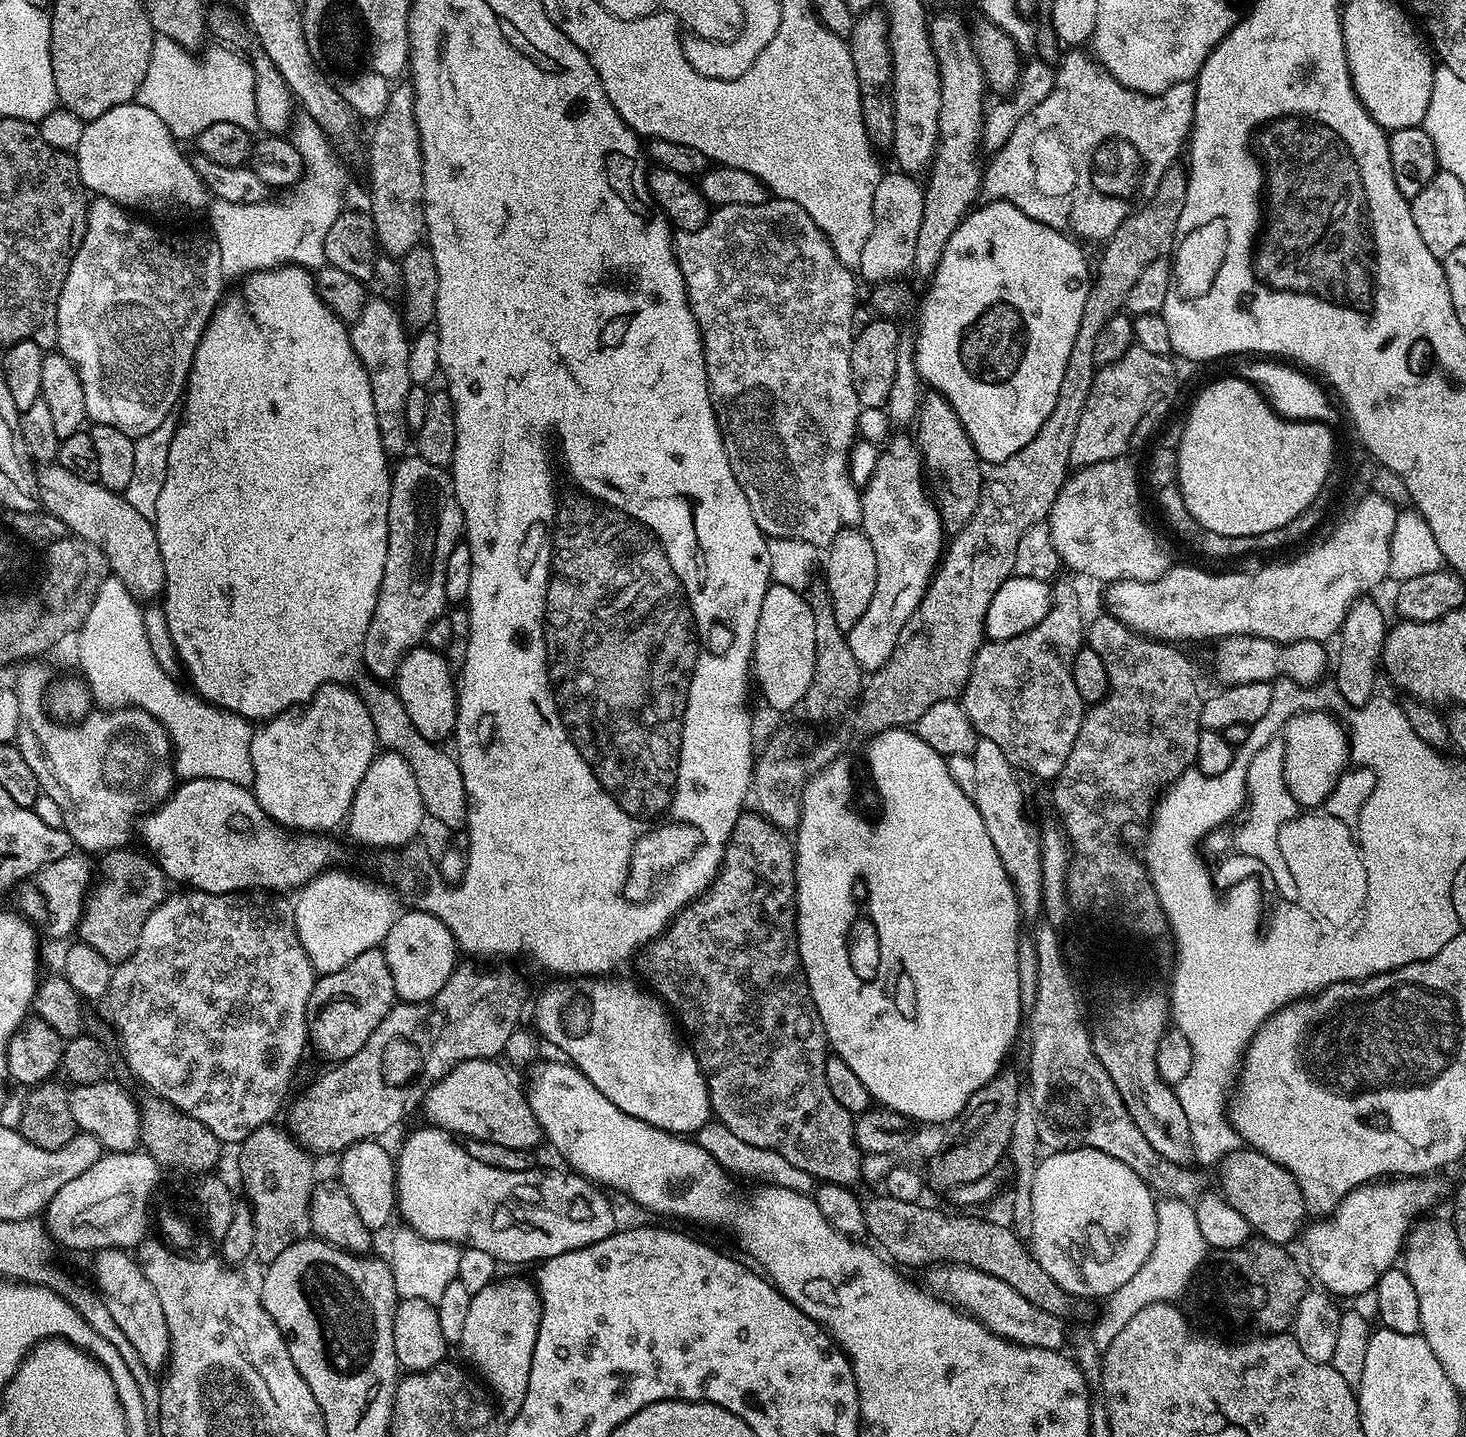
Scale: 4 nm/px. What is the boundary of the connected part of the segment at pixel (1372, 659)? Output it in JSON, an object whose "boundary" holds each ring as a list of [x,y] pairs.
{"boundary":[[[1358,598],[1348,608],[1338,633],[1338,641],[1340,640],[1338,656],[1334,658],[1334,664],[1336,660],[1336,681],[1334,681],[1334,687],[1341,696],[1343,703],[1345,705],[1348,703],[1348,706],[1352,708],[1362,708],[1373,697],[1374,691],[1371,689],[1376,680],[1376,668],[1378,672],[1380,659],[1383,655],[1384,639],[1387,636],[1388,624],[1384,622],[1381,610],[1368,599],[1370,598]]]}

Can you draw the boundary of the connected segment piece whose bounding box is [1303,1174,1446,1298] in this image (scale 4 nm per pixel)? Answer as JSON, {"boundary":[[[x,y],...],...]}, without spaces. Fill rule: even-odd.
{"boundary":[[[1425,1174],[1418,1177],[1403,1177],[1394,1182],[1368,1182],[1360,1185],[1344,1196],[1343,1201],[1335,1209],[1329,1220],[1318,1220],[1303,1233],[1306,1250],[1313,1265],[1313,1272],[1323,1283],[1325,1289],[1335,1297],[1348,1296],[1355,1298],[1360,1293],[1375,1289],[1376,1284],[1385,1271],[1395,1265],[1399,1259],[1403,1244],[1410,1230],[1412,1216],[1436,1203],[1446,1192],[1441,1177]]]}

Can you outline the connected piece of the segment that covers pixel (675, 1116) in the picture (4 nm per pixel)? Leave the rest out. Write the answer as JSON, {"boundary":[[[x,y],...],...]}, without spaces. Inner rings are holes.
{"boundary":[[[616,978],[553,979],[553,984],[546,985],[545,988],[541,990],[540,997],[536,1000],[535,1031],[539,1033],[544,1040],[545,1038],[548,1039],[554,1047],[561,1048],[561,1050],[569,1056],[565,1057],[571,1061],[579,1072],[586,1074],[586,1078],[590,1078],[590,1082],[594,1082],[594,1086],[598,1086],[598,1090],[602,1090],[602,1094],[606,1094],[606,1098],[610,1098],[610,1102],[614,1102],[614,1106],[618,1106],[618,1110],[622,1110],[626,1114],[630,1114],[650,1126],[660,1128],[663,1132],[671,1132],[673,1134],[697,1133],[704,1124],[709,1122],[712,1116],[712,1103],[708,1097],[708,1083],[704,1080],[704,1072],[700,1068],[700,1063],[697,1062],[691,1047],[684,1046],[684,1048],[680,1048],[680,1040],[676,1037],[676,1032],[678,1033],[677,1025],[674,1023],[669,1009],[659,996],[653,994],[651,991],[645,990],[643,987],[640,989],[638,985],[631,984],[628,980],[612,979]]]}

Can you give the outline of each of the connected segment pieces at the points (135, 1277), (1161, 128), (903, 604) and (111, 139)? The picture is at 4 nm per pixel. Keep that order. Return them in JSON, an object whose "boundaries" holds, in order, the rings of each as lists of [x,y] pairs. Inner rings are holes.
{"boundaries":[[[[103,1248],[95,1253],[96,1261],[92,1264],[92,1276],[96,1279],[94,1283],[95,1291],[100,1293],[106,1310],[108,1311],[107,1319],[116,1323],[117,1333],[130,1341],[134,1350],[138,1350],[138,1355],[142,1362],[146,1362],[146,1370],[153,1374],[159,1373],[168,1363],[168,1354],[171,1352],[170,1332],[166,1326],[166,1316],[162,1314],[162,1302],[158,1302],[158,1294],[154,1294],[154,1286],[146,1278],[146,1274],[140,1269],[139,1263],[132,1260],[129,1253],[122,1248]]],[[[1068,50],[1063,53],[1062,59],[1059,61],[1058,64],[1058,71],[1056,72],[1056,84],[1053,86],[1052,93],[1049,94],[1048,97],[1045,98],[1040,105],[1034,106],[1032,110],[1024,118],[1021,119],[1014,126],[1014,130],[1010,134],[1010,138],[1007,142],[1005,142],[1000,151],[995,153],[991,157],[992,161],[987,161],[986,167],[983,169],[982,172],[982,196],[985,201],[991,202],[994,200],[1005,200],[1008,204],[1013,204],[1018,210],[1022,210],[1022,214],[1026,214],[1030,218],[1034,218],[1038,222],[1042,222],[1044,227],[1046,228],[1055,228],[1057,233],[1060,234],[1071,234],[1073,237],[1079,238],[1081,241],[1084,240],[1100,240],[1099,242],[1106,242],[1115,232],[1118,230],[1118,226],[1122,226],[1124,224],[1124,220],[1126,217],[1132,215],[1134,209],[1137,207],[1138,199],[1136,200],[1136,195],[1139,194],[1140,188],[1145,188],[1145,193],[1151,194],[1155,192],[1156,188],[1160,185],[1160,179],[1164,176],[1164,171],[1167,168],[1173,167],[1174,161],[1172,160],[1175,158],[1176,155],[1180,152],[1180,143],[1187,141],[1189,139],[1190,133],[1192,131],[1192,119],[1194,118],[1194,110],[1196,109],[1196,86],[1195,83],[1189,82],[1186,84],[1175,84],[1173,88],[1170,90],[1166,90],[1161,96],[1143,96],[1140,92],[1135,92],[1134,90],[1127,88],[1122,84],[1122,82],[1118,82],[1115,80],[1104,67],[1099,64],[1098,61],[1095,60],[1087,51],[1080,52],[1084,50]]],[[[911,435],[896,436],[888,444],[888,449],[881,451],[876,457],[874,474],[863,485],[862,514],[860,524],[866,538],[870,538],[870,546],[874,546],[874,558],[878,558],[878,582],[874,582],[874,598],[870,598],[870,606],[866,606],[866,614],[854,622],[847,632],[850,650],[854,658],[858,658],[858,666],[868,674],[876,672],[894,654],[894,646],[898,646],[898,634],[902,634],[902,626],[914,614],[928,588],[932,573],[936,570],[946,546],[946,529],[940,521],[940,509],[926,487],[924,462],[920,458],[920,450]]],[[[139,102],[123,104],[89,121],[75,148],[76,165],[85,189],[127,208],[162,210],[168,206],[204,207],[210,194],[191,159],[178,148],[158,114]]]]}

